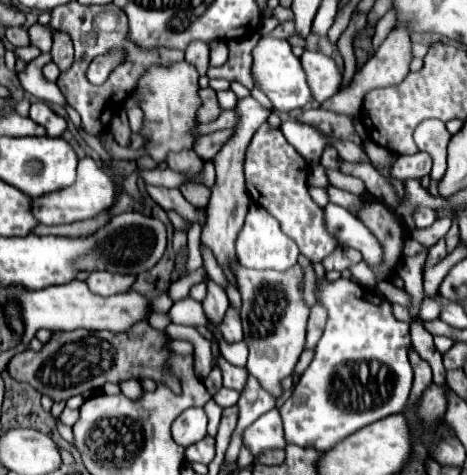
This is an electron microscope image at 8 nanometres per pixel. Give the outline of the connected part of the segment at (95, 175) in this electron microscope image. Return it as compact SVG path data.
M86 156L78 162L78 174L76 174L74 186L68 186L64 190L56 190L54 194L44 194L44 196L32 198L30 210L34 212L38 222L42 222L46 226L72 224L72 222L78 222L78 220L84 220L84 218L92 218L98 212L112 206L114 194L116 194L116 188L112 184L112 180L104 174L104 170L100 168L100 164L96 160Z

